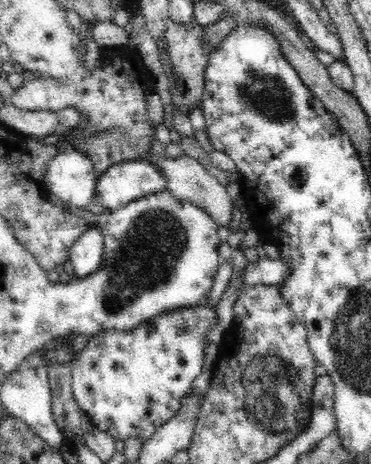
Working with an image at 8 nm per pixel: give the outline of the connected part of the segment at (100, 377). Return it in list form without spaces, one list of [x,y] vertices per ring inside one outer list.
[[[208,297],[204,299],[205,302],[201,302],[201,306],[193,306],[193,310],[166,310],[165,314],[161,313],[161,318],[147,321],[133,333],[111,330],[94,334],[83,350],[76,352],[72,360],[72,393],[81,411],[93,419],[93,427],[104,431],[115,441],[137,438],[144,444],[151,439],[154,430],[175,418],[184,397],[192,390],[193,380],[203,370],[205,348],[210,344],[207,331],[217,324],[215,307]]]

